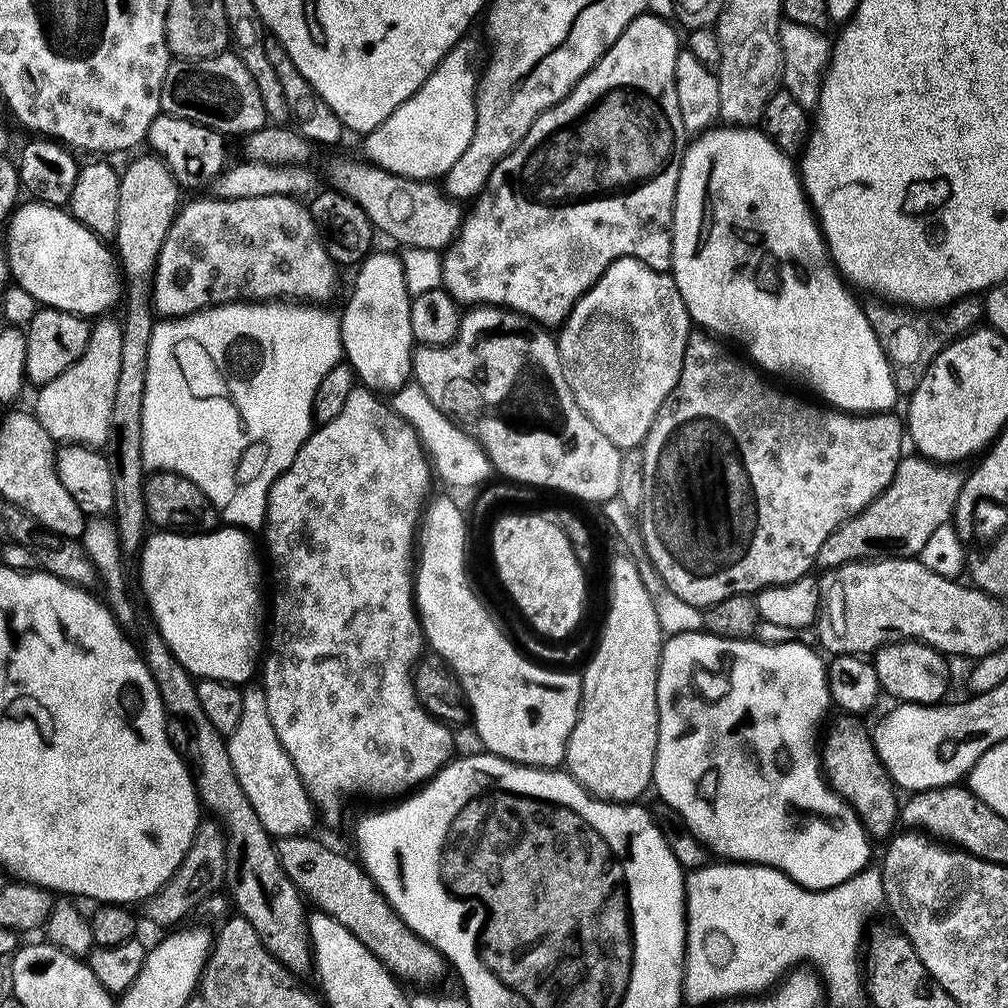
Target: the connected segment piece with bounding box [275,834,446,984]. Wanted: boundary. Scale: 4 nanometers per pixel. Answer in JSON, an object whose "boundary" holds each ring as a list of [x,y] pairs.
{"boundary":[[[301,834],[279,837],[275,841],[283,869],[301,895],[311,903],[313,900],[319,911],[350,930],[350,934],[354,934],[354,938],[369,948],[389,972],[401,981],[413,980],[416,984],[428,984],[435,976],[442,975],[444,966],[446,968],[443,953],[405,926],[363,867],[355,859],[352,861],[350,857],[327,848],[322,841],[308,838]]]}

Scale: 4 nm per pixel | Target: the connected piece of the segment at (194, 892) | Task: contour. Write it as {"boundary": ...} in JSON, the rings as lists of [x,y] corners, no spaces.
{"boundary":[[[201,819],[196,827],[190,850],[182,858],[178,870],[161,886],[153,896],[143,901],[144,916],[152,924],[167,929],[169,926],[179,925],[194,908],[203,902],[204,896],[212,896],[221,891],[224,884],[224,871],[226,870],[226,842],[224,829],[215,819]]]}

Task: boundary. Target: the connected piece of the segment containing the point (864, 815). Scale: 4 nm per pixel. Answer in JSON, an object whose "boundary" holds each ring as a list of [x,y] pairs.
{"boundary":[[[840,714],[832,725],[827,725],[828,733],[826,728],[819,749],[822,775],[831,788],[854,809],[869,837],[888,838],[893,835],[892,827],[898,824],[898,788],[875,752],[869,725],[864,725],[860,720],[863,719],[856,714]]]}

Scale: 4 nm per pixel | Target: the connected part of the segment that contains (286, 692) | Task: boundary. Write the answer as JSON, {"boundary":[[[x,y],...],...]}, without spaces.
{"boundary":[[[355,386],[346,397],[346,402],[330,421],[321,423],[298,450],[294,462],[268,488],[268,505],[264,511],[264,548],[272,563],[272,580],[276,589],[272,592],[272,629],[266,632],[266,651],[262,656],[262,687],[266,698],[266,710],[278,734],[282,750],[294,762],[298,778],[302,778],[308,799],[315,811],[324,815],[328,824],[340,820],[340,803],[347,792],[373,792],[376,796],[396,796],[408,794],[417,786],[423,785],[437,773],[443,771],[453,759],[452,732],[447,723],[441,722],[424,707],[416,690],[414,669],[420,651],[426,648],[426,639],[417,605],[414,603],[414,548],[416,523],[428,496],[428,487],[434,481],[433,467],[420,444],[415,430],[387,403],[384,404],[367,386]]]}

